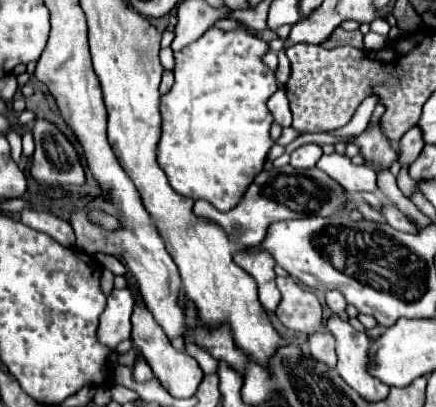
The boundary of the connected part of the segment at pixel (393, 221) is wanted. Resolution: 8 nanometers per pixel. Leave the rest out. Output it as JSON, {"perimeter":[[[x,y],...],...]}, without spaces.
{"perimeter":[[[385,203],[383,215],[385,215],[387,223],[389,223],[391,227],[395,227],[397,231],[403,231],[403,233],[419,233],[419,229],[417,229],[411,221],[407,221],[407,217],[405,217],[397,207],[393,207],[391,203]]]}

